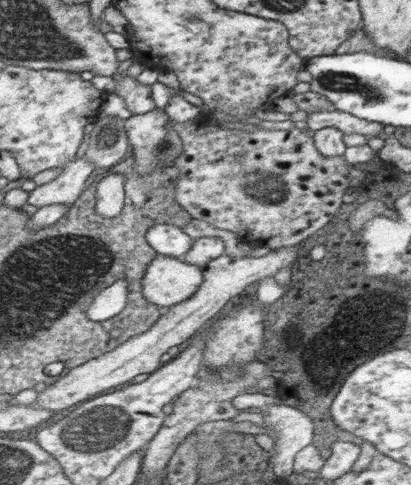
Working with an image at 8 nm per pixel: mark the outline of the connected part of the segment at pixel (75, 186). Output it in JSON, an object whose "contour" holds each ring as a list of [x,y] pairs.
{"contour":[[[86,156],[72,160],[64,166],[56,179],[30,192],[27,203],[39,208],[54,204],[66,204],[72,207],[86,191],[86,181],[95,168],[95,163]]]}

